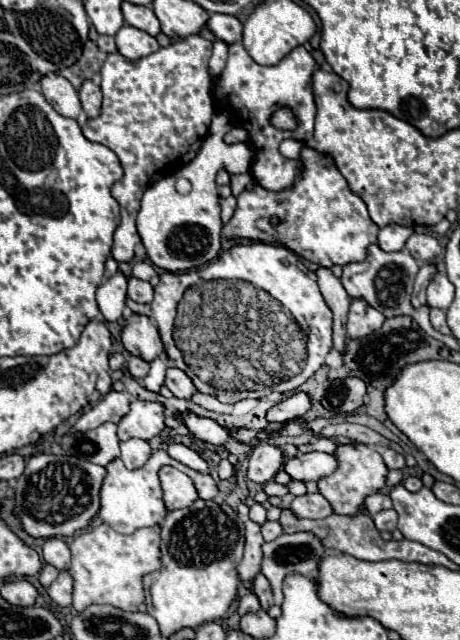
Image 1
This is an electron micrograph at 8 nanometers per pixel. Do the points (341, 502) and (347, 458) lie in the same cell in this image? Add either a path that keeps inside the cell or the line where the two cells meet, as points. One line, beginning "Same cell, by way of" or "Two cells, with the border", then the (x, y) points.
Same cell, by way of (344, 493), (360, 471)

